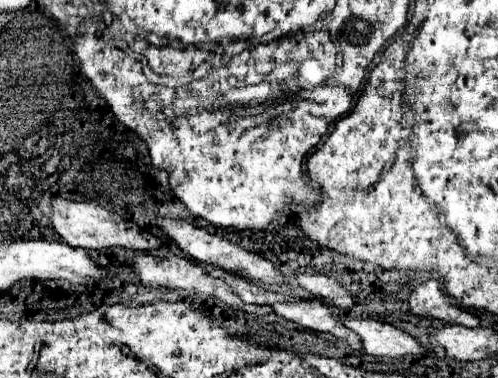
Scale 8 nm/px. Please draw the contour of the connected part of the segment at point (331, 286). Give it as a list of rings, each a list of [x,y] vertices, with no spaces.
[[[298,274],[298,284],[300,284],[302,288],[306,288],[308,292],[322,296],[324,302],[332,302],[334,306],[352,308],[352,306],[356,304],[354,294],[348,292],[348,290],[346,290],[342,284],[338,284],[334,278],[328,278],[328,276],[322,276],[322,274],[314,274],[314,276]]]

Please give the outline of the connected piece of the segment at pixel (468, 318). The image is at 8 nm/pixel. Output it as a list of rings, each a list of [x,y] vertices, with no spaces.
[[[428,280],[410,294],[410,310],[420,316],[430,316],[446,324],[462,326],[480,326],[480,318],[468,310],[460,310],[454,304],[448,304],[446,296],[440,290],[436,280]]]

